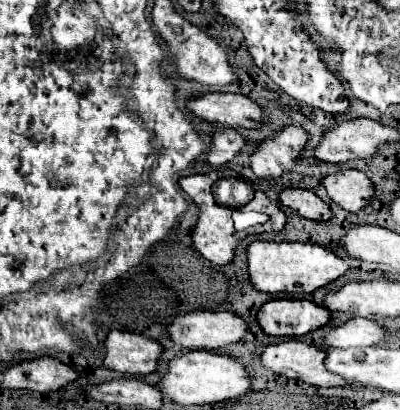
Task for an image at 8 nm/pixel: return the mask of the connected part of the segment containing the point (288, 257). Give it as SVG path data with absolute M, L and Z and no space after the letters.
M253 241L247 249L249 277L255 289L265 293L313 293L345 275L351 265L335 255L331 249L323 249L311 243L273 243Z

